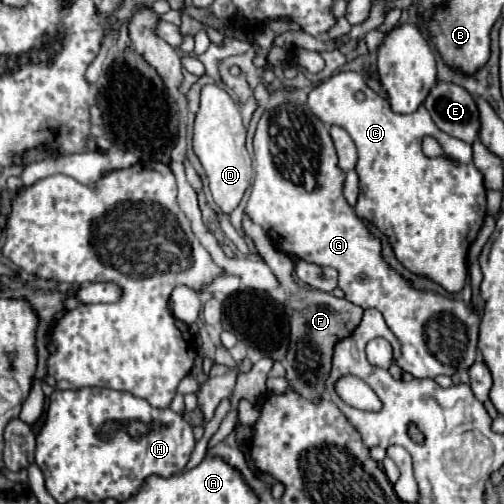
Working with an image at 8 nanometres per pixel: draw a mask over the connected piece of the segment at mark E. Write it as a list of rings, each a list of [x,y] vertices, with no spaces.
[[[437,83],[425,99],[433,123],[451,137],[457,137],[469,145],[479,135],[481,121],[475,97],[453,83]]]

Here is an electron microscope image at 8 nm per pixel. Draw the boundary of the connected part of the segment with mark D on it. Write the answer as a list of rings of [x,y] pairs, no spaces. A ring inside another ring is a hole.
[[[205,85],[201,91],[201,107],[193,127],[193,151],[205,169],[211,197],[223,213],[231,213],[241,203],[245,191],[253,183],[251,155],[247,153],[245,141],[247,131],[241,121],[239,107],[233,103],[223,87]]]

